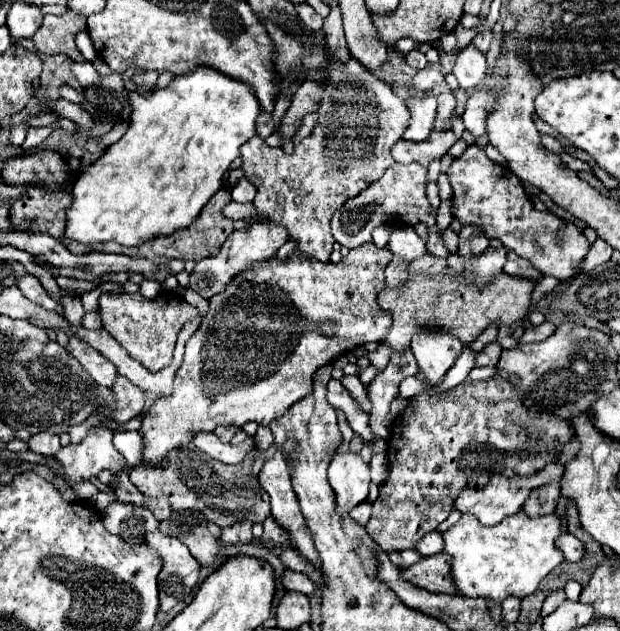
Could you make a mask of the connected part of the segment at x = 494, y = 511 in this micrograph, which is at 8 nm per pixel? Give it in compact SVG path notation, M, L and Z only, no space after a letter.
M549 463L549 465L545 465L545 469L539 469L537 473L529 475L529 477L523 475L523 477L507 479L507 477L503 477L503 475L493 475L491 481L489 481L489 485L481 487L481 489L463 489L461 495L459 495L457 501L455 501L455 507L457 507L459 511L463 511L463 513L473 513L475 517L479 517L479 521L481 521L483 525L497 525L497 523L501 523L505 517L515 515L515 513L523 507L523 503L525 503L525 499L529 497L531 489L541 487L541 485L551 483L551 481L559 481L559 479L561 479L561 473L563 473L563 465L559 465L559 463Z

